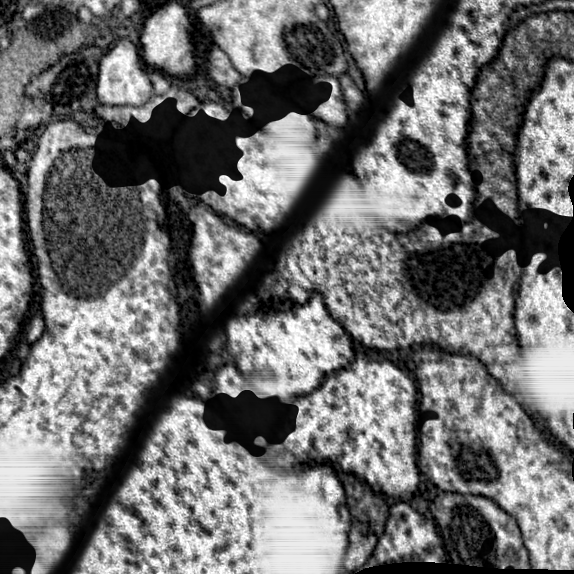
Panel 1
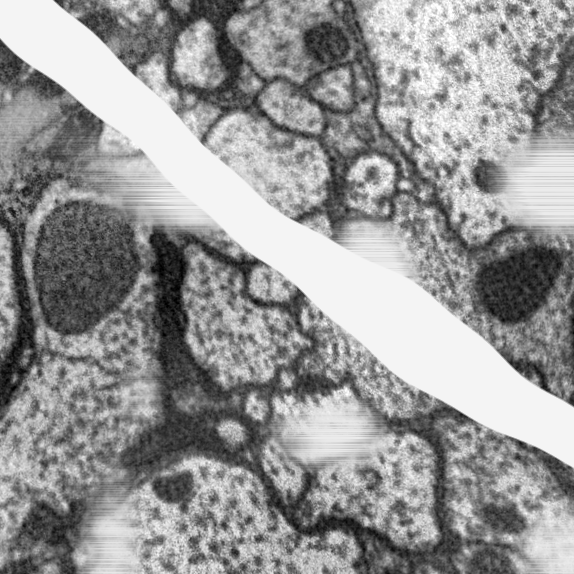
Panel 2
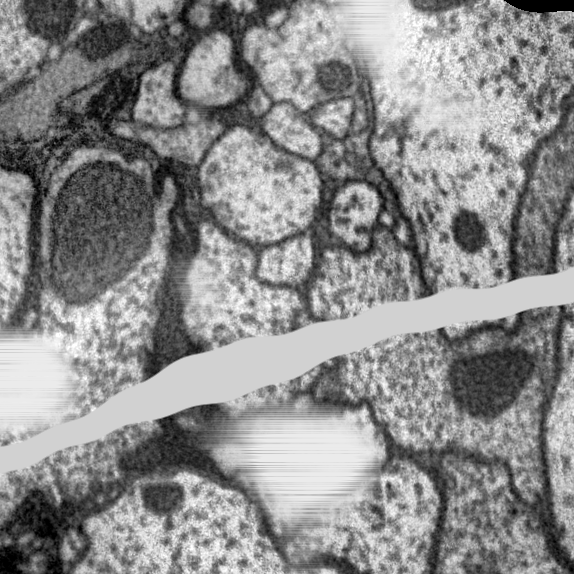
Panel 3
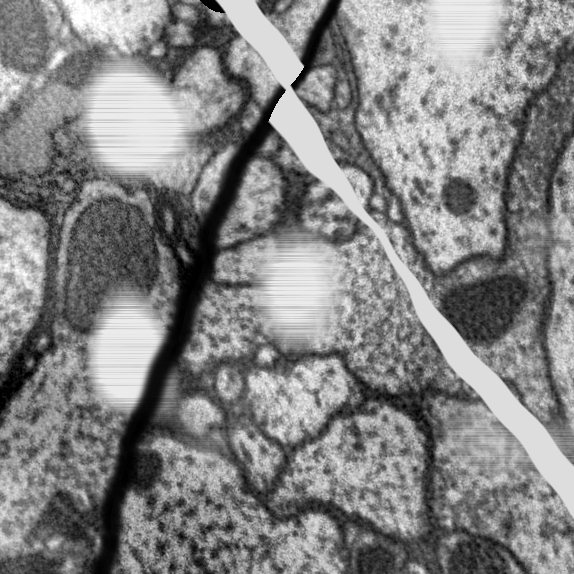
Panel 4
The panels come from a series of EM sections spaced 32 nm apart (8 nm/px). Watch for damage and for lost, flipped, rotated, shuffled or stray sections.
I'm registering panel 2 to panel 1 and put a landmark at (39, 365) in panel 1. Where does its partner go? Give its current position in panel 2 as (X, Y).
(27, 393)

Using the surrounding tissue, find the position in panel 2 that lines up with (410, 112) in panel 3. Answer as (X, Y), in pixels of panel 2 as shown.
(409, 75)

